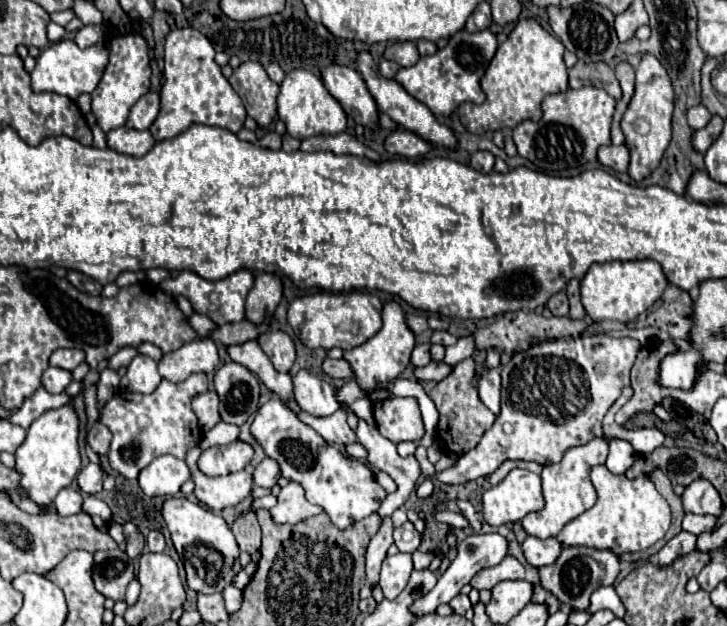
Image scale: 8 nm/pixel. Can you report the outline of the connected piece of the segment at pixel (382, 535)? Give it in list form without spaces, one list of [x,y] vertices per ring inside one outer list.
[[[386,516],[382,520],[382,526],[378,530],[378,534],[372,536],[370,544],[368,544],[368,552],[366,552],[366,580],[368,586],[374,588],[378,584],[378,576],[380,576],[380,566],[386,558],[386,550],[394,544],[392,540],[392,520],[391,517]]]

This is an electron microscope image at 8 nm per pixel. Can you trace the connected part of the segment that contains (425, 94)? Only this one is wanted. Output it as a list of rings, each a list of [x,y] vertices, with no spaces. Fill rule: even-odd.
[[[460,30],[436,54],[422,56],[410,68],[400,68],[396,74],[396,80],[404,86],[404,90],[410,96],[426,104],[432,110],[432,114],[446,116],[462,102],[482,104],[486,100],[480,88],[480,78],[484,76],[496,50],[498,50],[498,40],[490,30],[480,30],[474,34],[468,30]]]

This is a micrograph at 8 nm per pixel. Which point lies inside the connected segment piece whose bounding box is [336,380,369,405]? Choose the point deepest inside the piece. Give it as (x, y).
(349, 392)

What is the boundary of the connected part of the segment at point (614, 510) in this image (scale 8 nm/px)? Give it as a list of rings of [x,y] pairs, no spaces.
[[[596,466],[592,468],[590,478],[598,492],[598,500],[590,510],[568,522],[556,536],[564,546],[590,546],[598,550],[612,550],[614,554],[624,554],[646,550],[664,538],[670,526],[670,508],[648,476],[630,480],[624,474],[616,476],[608,472],[606,466]]]

